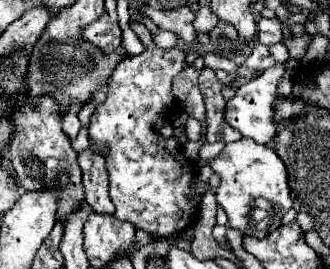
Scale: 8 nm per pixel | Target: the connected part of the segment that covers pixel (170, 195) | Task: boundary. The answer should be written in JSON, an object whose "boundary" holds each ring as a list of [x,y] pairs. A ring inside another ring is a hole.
{"boundary":[[[179,47],[173,49],[146,48],[141,54],[127,56],[113,71],[109,79],[107,99],[95,109],[89,123],[89,141],[91,147],[105,157],[105,167],[109,173],[109,197],[115,203],[115,217],[127,223],[133,223],[137,229],[151,233],[153,237],[177,237],[181,235],[193,221],[197,213],[197,203],[191,199],[195,195],[203,197],[207,193],[207,185],[199,181],[199,171],[193,163],[183,155],[183,147],[175,137],[163,137],[155,131],[157,121],[171,119],[171,111],[177,111],[175,95],[171,91],[173,77],[185,67],[186,53]],[[197,185],[195,191],[191,187]]]}

